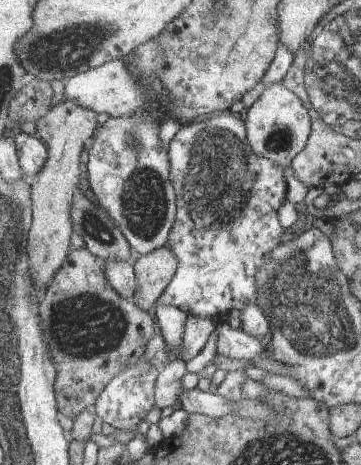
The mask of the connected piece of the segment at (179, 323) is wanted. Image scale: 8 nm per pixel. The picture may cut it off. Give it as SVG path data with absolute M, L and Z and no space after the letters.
M156 304L154 310L157 312L157 323L160 325L161 335L169 346L169 352L176 350L180 344L183 344L189 315L172 305Z

